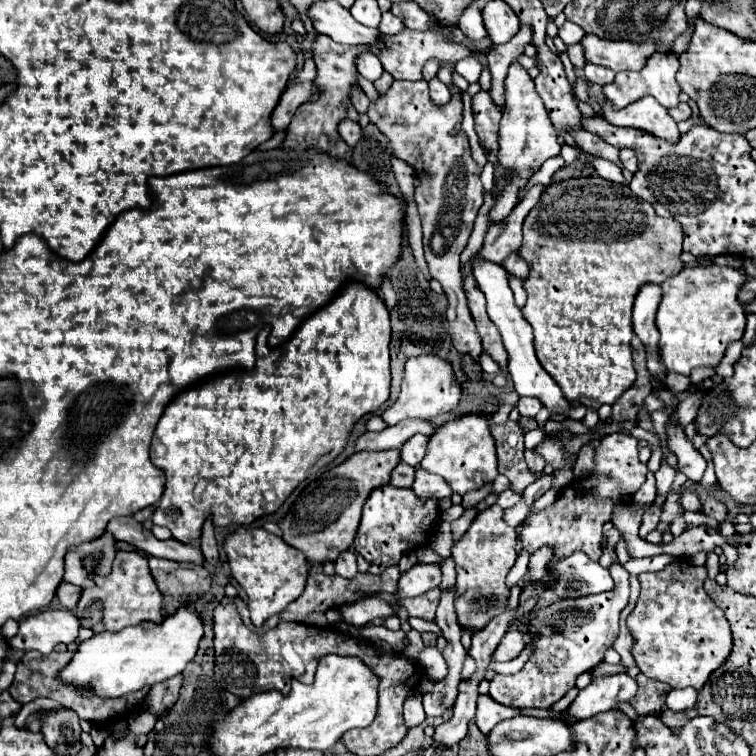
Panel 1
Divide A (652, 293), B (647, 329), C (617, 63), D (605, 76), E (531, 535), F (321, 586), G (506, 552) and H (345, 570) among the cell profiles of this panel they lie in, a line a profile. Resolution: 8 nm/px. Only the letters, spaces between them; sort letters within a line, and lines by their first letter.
A B
C
D
E
F
G
H

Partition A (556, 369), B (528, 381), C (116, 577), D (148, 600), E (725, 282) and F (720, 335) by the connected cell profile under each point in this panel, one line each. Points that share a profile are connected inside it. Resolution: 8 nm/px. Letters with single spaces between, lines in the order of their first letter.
A
B
C D
E F

